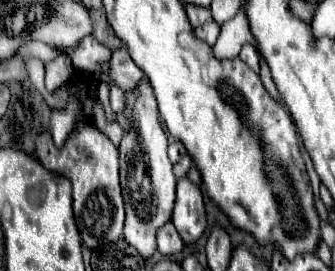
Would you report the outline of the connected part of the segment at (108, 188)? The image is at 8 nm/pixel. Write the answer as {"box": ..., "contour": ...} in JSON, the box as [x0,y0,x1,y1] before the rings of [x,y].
{"box":[37,124,123,248],"contour":[[[79,124],[61,148],[57,148],[49,132],[37,138],[37,158],[53,174],[71,180],[73,184],[73,212],[81,240],[89,248],[119,240],[123,234],[123,196],[119,186],[119,154],[117,146],[95,126]]]}

